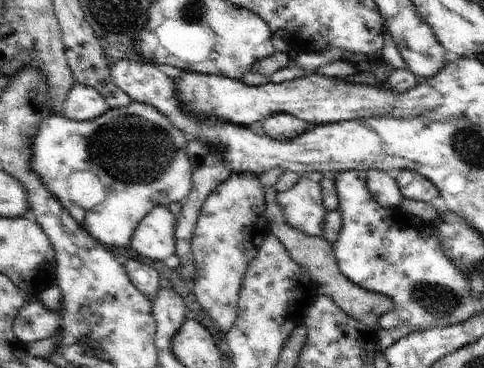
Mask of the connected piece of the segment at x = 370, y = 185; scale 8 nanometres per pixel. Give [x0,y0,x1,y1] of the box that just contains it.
[367,169,404,209]

